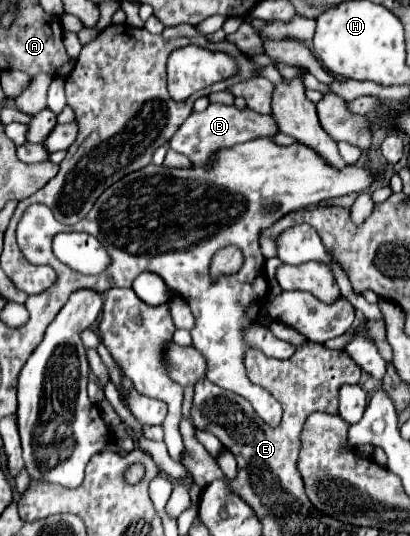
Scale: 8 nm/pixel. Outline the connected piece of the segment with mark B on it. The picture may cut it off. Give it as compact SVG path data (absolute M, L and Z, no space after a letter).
M209 105L205 111L189 115L189 119L171 137L169 147L177 153L187 155L193 165L207 165L211 155L221 147L233 147L257 137L273 137L277 135L277 131L277 123L271 115L259 115L251 109L237 109L233 105Z

